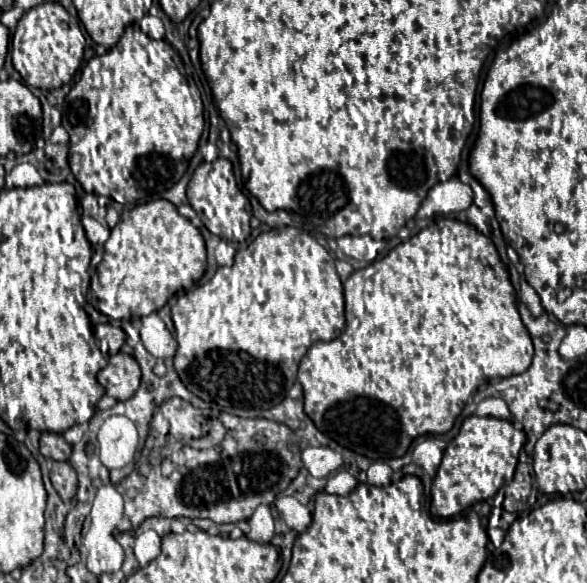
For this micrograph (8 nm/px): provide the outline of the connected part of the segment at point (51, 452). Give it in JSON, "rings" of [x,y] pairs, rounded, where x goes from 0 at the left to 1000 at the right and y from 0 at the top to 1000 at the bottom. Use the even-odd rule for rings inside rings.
{"rings":[[[75,739],[68,746],[68,777],[92,791],[116,791],[116,784],[123,780],[123,767],[112,760],[106,743]]]}

